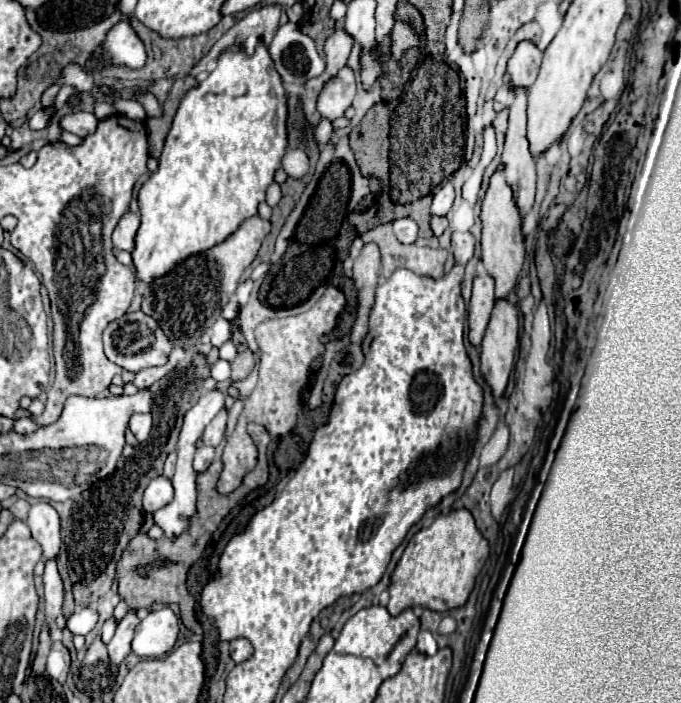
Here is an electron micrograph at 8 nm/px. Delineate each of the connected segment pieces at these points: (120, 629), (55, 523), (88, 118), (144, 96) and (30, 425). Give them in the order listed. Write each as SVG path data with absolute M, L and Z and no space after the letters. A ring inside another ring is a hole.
M129 610L127 616L123 618L123 622L117 626L113 640L107 644L111 664L119 666L131 654L131 638L133 638L133 630L137 624L139 624L139 618L135 616L133 610Z
M37 502L37 504L33 504L31 510L29 510L27 526L31 528L31 536L41 544L41 548L43 548L43 558L45 558L45 560L57 560L59 546L61 546L61 536L59 536L59 514L57 514L57 510L55 510L49 502Z
M73 112L73 114L69 114L69 116L65 116L61 120L63 130L73 132L73 134L77 134L81 138L93 134L97 130L97 124L99 124L99 120L91 112Z
M139 92L139 94L137 94L137 100L145 106L149 118L161 114L161 106L159 106L159 102L157 102L157 98L155 98L153 94L149 94L149 92Z
M19 418L19 420L15 420L15 426L13 426L13 430L19 432L19 434L31 434L31 432L35 432L37 428L39 428L39 426L35 424L33 418Z

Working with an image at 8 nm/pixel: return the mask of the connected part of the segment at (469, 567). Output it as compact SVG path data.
M467 508L453 510L451 514L439 514L431 526L421 528L407 544L393 576L391 598L387 610L397 616L407 606L427 606L429 610L445 612L463 606L475 586L475 578L481 572L489 556L489 544L475 526L475 520Z

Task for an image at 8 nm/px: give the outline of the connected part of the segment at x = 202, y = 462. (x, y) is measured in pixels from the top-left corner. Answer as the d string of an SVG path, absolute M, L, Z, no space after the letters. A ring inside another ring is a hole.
M201 446L201 448L197 450L197 454L195 454L193 470L195 470L197 474L205 472L205 470L209 468L209 464L213 462L213 454L215 454L215 448L211 448L211 446Z

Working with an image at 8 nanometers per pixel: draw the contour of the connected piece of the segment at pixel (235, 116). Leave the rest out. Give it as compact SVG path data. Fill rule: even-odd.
M263 40L257 42L257 48L255 52L249 56L245 52L243 46L235 46L235 48L227 48L225 52L221 52L221 56L217 58L217 68L207 76L207 80L203 80L199 86L191 88L179 108L177 108L177 114L173 118L173 124L171 124L171 130L167 134L167 140L165 140L165 148L161 152L161 158L159 158L159 168L157 172L153 172L149 176L149 180L141 186L141 192L139 192L139 208L141 208L141 226L139 226L139 232L137 232L137 238L135 238L135 250L133 250L133 264L135 264L135 270L137 270L137 276L145 282L151 282L155 280L157 276L163 276L167 272L171 272L181 260L185 260L187 256L191 254L197 254L197 252L203 252L203 250L209 250L213 248L215 244L223 242L225 238L229 238L237 228L239 224L245 220L245 218L251 218L257 214L257 206L265 200L265 190L267 186L273 182L273 174L275 170L281 166L281 156L285 154L285 148L287 148L287 94L283 90L283 82L281 82L281 76L279 72L275 70L275 64L273 64L273 58L269 56L269 50L267 46L263 44Z

